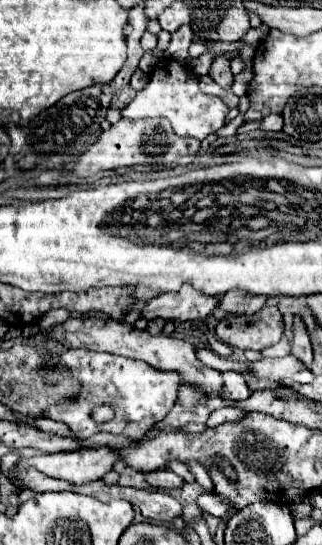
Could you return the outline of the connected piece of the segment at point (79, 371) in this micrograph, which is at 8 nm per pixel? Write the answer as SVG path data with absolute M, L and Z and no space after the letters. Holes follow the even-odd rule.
M69 349L61 355L61 361L77 379L83 381L83 391L75 401L49 407L47 415L49 419L67 423L69 429L81 439L87 439L99 431L141 439L157 421L165 419L175 405L179 373L161 373L157 369L149 369L149 365L143 361L133 361L111 353L95 353L89 349ZM99 405L111 405L115 411L115 417L101 425L91 417L93 409Z

